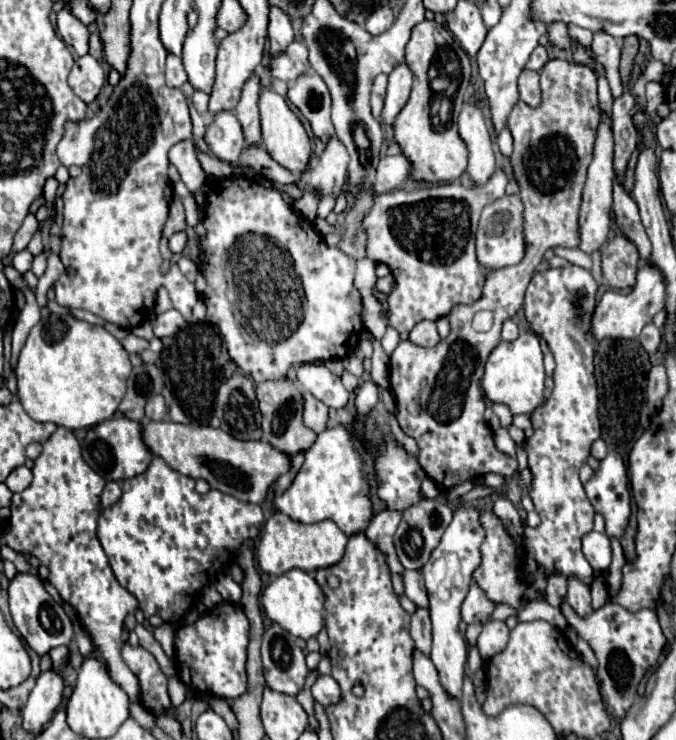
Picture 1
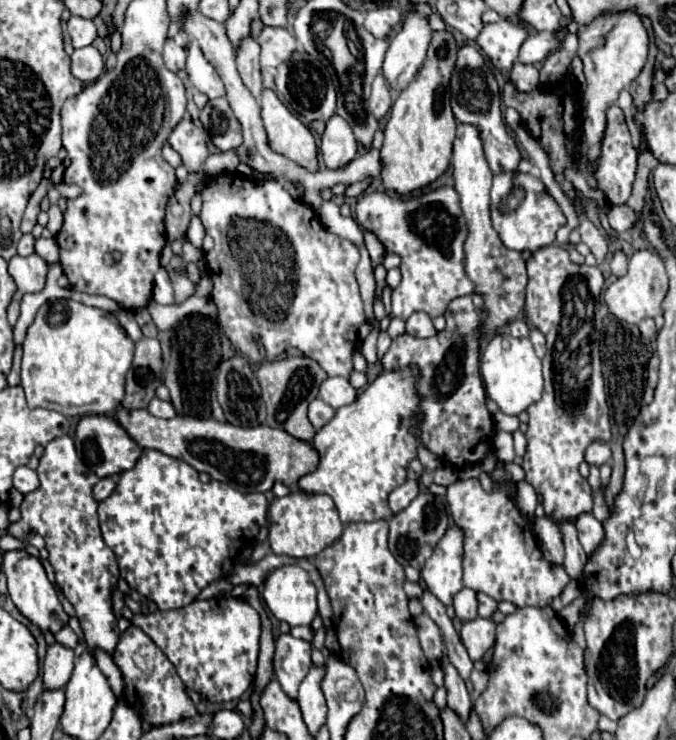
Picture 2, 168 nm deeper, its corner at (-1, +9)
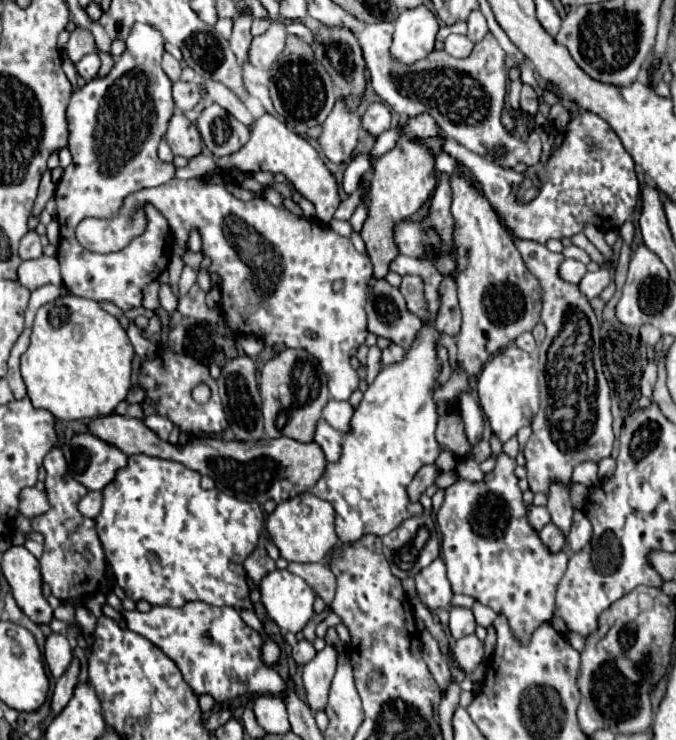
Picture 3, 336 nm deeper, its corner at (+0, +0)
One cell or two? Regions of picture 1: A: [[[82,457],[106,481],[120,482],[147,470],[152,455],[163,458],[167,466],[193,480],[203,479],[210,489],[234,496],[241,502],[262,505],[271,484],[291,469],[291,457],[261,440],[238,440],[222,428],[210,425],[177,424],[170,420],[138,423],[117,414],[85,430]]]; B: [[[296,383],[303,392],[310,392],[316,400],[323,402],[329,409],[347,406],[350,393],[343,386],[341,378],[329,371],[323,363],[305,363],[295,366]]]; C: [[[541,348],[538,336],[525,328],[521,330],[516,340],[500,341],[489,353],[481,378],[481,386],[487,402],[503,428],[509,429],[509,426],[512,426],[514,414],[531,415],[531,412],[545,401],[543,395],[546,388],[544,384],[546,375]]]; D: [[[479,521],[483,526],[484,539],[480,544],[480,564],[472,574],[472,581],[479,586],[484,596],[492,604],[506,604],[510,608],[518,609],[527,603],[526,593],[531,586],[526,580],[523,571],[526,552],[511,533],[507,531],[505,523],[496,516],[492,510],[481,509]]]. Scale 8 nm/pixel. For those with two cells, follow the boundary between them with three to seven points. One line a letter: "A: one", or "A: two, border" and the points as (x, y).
A: two, border (141, 423), (141, 439), (151, 455)
B: one
C: two, border (490, 404), (492, 402), (502, 403), (513, 414)
D: one

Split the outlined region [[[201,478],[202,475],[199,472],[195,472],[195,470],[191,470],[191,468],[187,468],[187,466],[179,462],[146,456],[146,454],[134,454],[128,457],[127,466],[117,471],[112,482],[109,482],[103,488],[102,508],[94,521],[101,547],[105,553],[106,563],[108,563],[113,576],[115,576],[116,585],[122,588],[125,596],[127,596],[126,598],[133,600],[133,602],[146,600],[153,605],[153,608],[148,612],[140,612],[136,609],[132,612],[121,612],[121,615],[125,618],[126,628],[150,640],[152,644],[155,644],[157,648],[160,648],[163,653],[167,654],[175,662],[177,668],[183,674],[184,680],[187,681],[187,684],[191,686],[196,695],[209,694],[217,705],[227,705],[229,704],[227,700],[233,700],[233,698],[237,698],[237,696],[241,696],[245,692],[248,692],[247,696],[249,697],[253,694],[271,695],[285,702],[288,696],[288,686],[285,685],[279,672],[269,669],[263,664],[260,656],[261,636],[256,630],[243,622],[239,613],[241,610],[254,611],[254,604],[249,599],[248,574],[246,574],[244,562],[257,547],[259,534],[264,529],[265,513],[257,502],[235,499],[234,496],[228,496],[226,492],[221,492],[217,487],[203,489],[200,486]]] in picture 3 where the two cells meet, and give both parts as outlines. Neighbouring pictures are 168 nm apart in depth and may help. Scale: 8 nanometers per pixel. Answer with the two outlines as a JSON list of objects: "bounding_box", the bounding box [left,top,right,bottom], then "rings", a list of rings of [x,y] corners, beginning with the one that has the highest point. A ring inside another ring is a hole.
[{"bounding_box":[94,454,265,611],"rings":[[[146,454],[129,456],[127,466],[117,471],[112,482],[103,488],[102,508],[94,519],[106,563],[116,585],[133,602],[146,600],[152,605],[180,607],[186,602],[201,601],[254,611],[244,562],[257,547],[265,513],[257,502],[235,499],[217,487],[203,489],[201,478],[199,472],[173,460]]]},{"bounding_box":[121,601,288,705],"rings":[[[191,601],[184,603],[184,606],[157,606],[148,612],[140,612],[137,609],[132,612],[121,612],[127,624],[126,628],[139,634],[163,653],[167,654],[177,668],[179,668],[187,684],[191,686],[196,695],[209,694],[217,705],[227,705],[227,700],[233,700],[241,694],[248,692],[247,696],[253,694],[271,695],[279,700],[286,701],[288,696],[288,686],[285,685],[283,678],[273,669],[269,669],[261,660],[262,639],[259,633],[243,622],[240,613],[236,608],[229,606],[213,606],[207,602]]]}]

